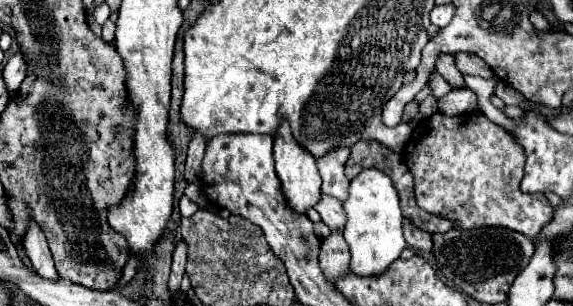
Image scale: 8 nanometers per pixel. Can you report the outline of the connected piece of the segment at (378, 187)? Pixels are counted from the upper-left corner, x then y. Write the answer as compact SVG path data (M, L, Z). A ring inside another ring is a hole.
M379 169L361 171L349 185L349 197L343 203L347 213L347 223L343 237L351 249L351 273L359 277L379 277L393 261L399 259L401 251L407 247L403 239L403 217L399 209L399 195L387 175Z

